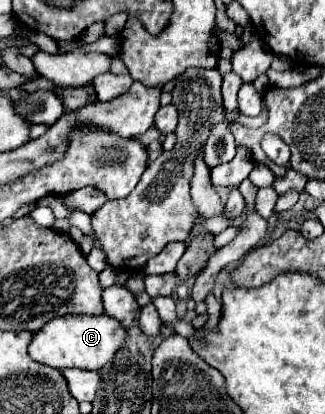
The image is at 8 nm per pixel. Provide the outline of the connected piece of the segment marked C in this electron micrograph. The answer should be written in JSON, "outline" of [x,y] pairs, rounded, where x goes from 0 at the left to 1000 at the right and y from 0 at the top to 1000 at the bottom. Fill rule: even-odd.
{"outline":[[[191,761],[154,771],[98,809],[86,853],[105,872],[142,877],[166,891],[308,891],[345,872],[357,848],[388,824],[388,795],[332,761]]]}

